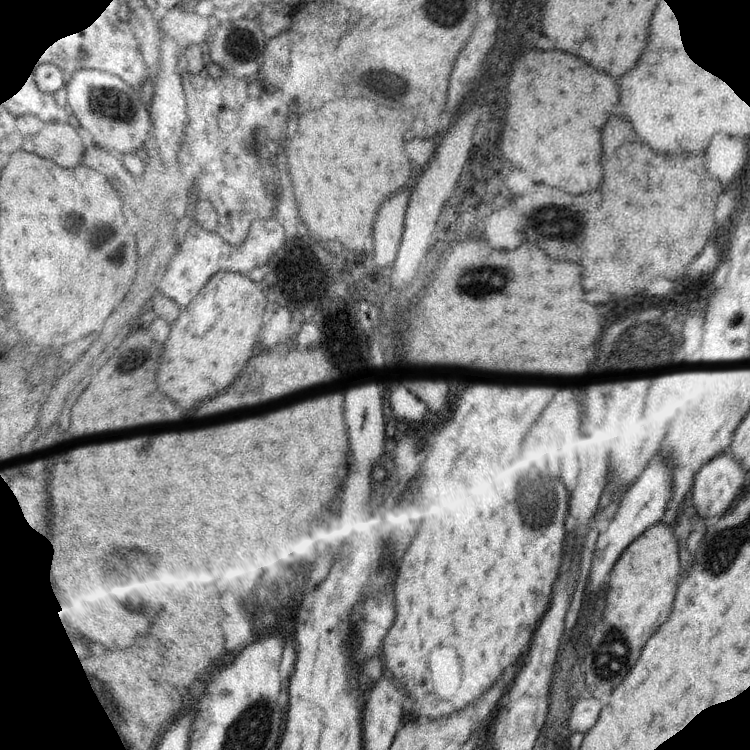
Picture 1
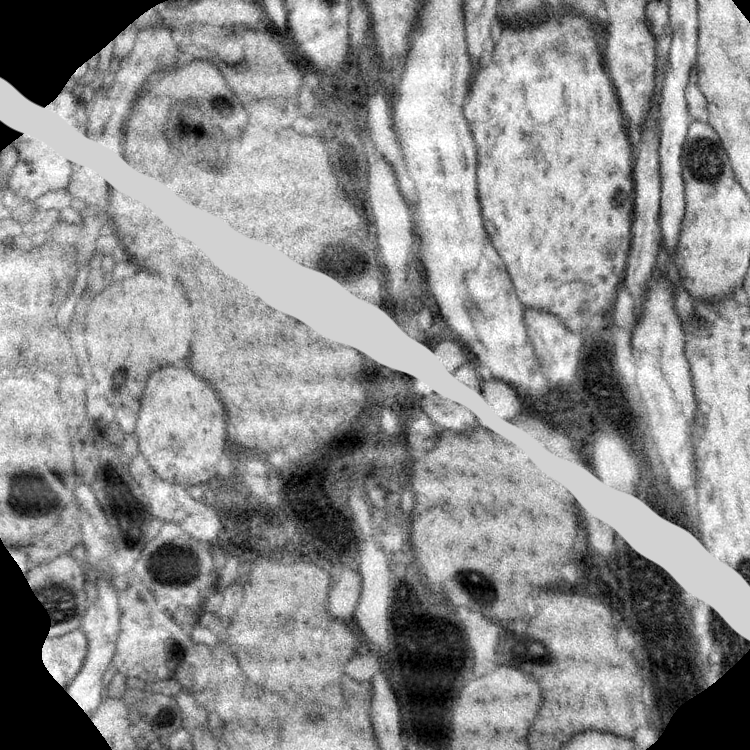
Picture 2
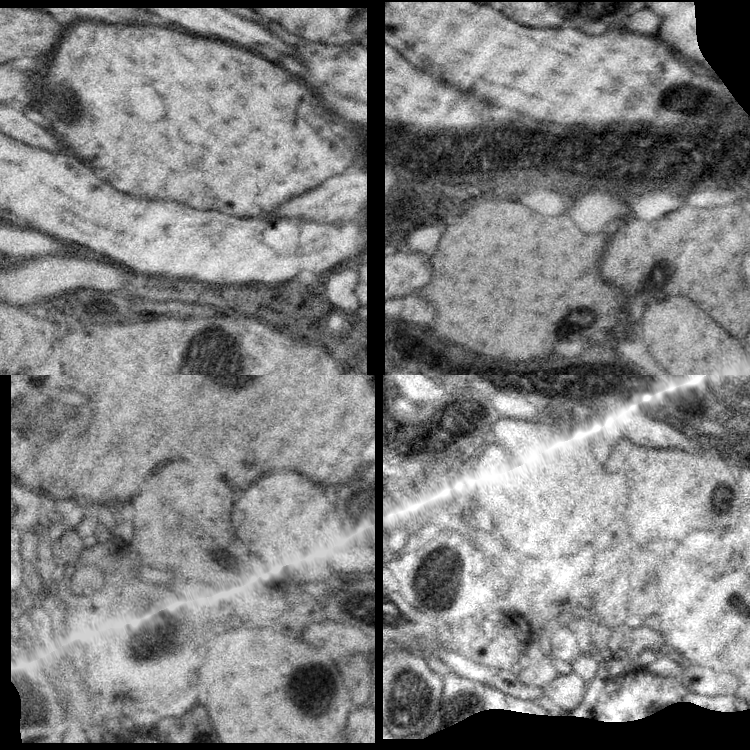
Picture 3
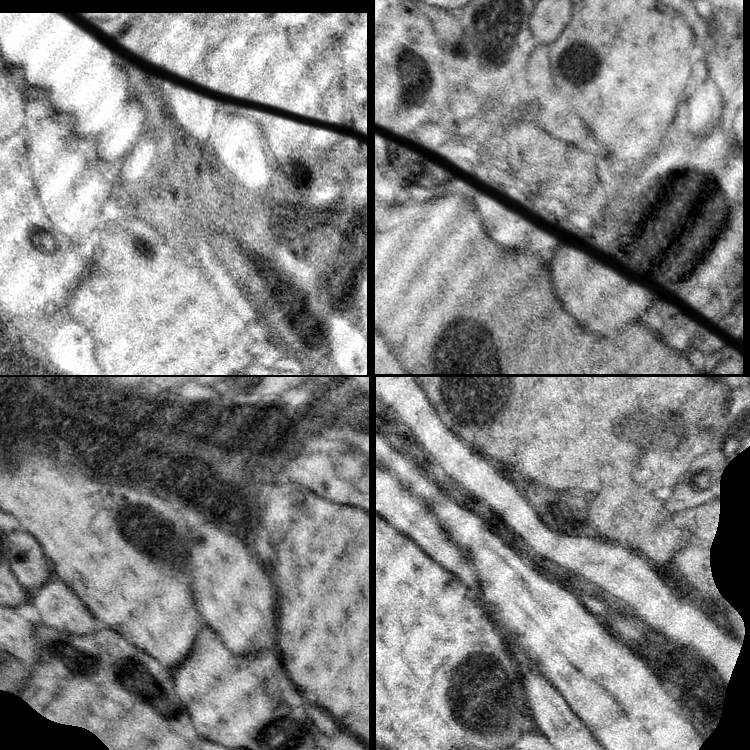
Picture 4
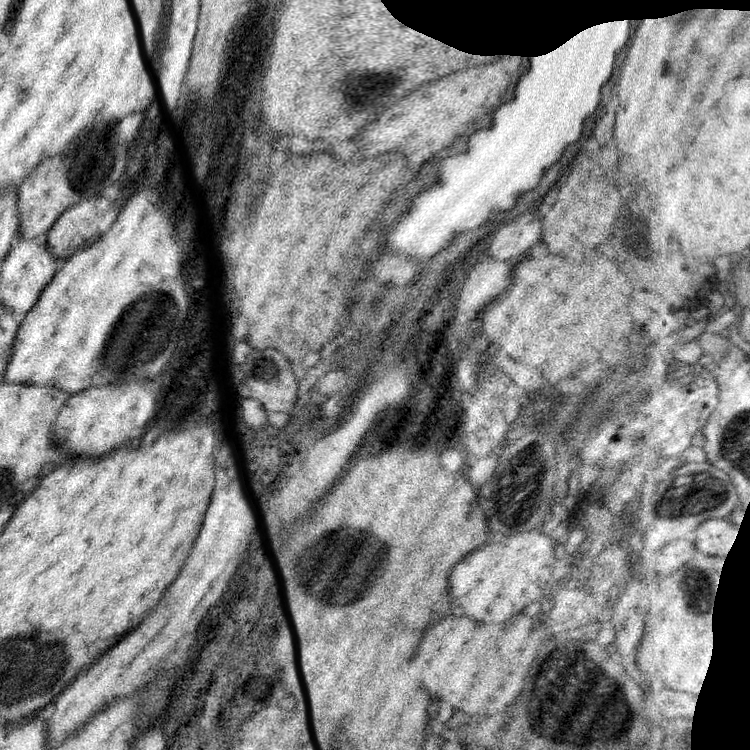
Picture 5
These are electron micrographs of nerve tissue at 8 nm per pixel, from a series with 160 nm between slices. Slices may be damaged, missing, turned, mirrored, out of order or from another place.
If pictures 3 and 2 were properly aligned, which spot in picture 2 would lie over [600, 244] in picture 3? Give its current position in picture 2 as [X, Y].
[572, 587]

